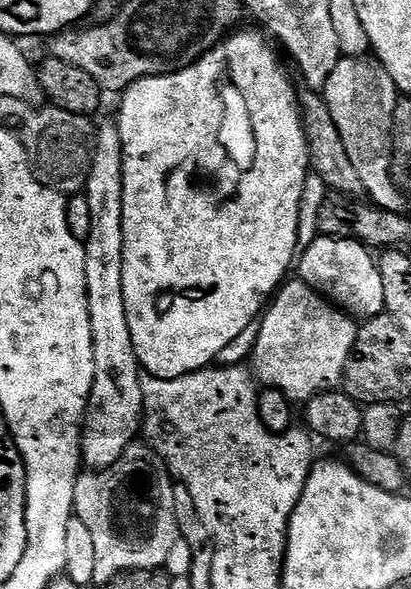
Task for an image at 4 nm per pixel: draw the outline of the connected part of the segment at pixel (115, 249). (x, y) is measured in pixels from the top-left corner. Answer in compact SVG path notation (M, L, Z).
M114 121L100 125L95 131L95 151L93 168L89 172L85 197L89 200L89 212L93 216L93 228L85 243L85 284L89 320L93 328L93 360L95 375L93 388L87 401L87 412L83 415L81 427L81 450L83 458L91 468L112 466L125 452L127 446L136 441L135 433L141 430L143 417L143 384L139 357L135 355L133 340L129 336L129 320L125 316L125 296L123 295L123 253L125 252L125 232L123 231L123 149L118 125Z

